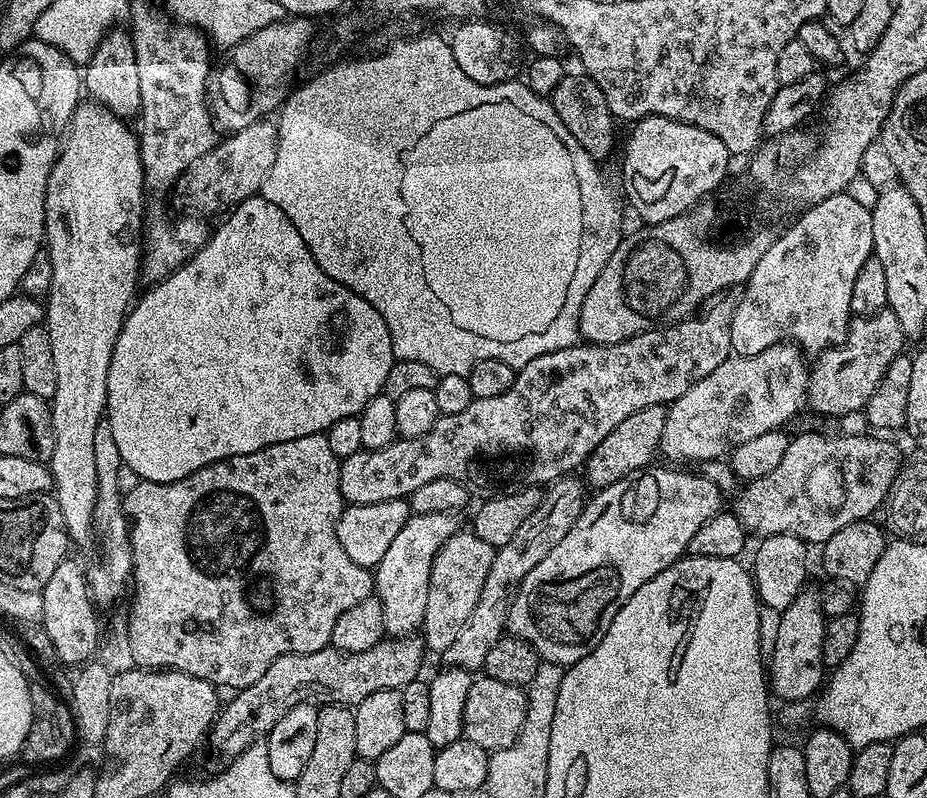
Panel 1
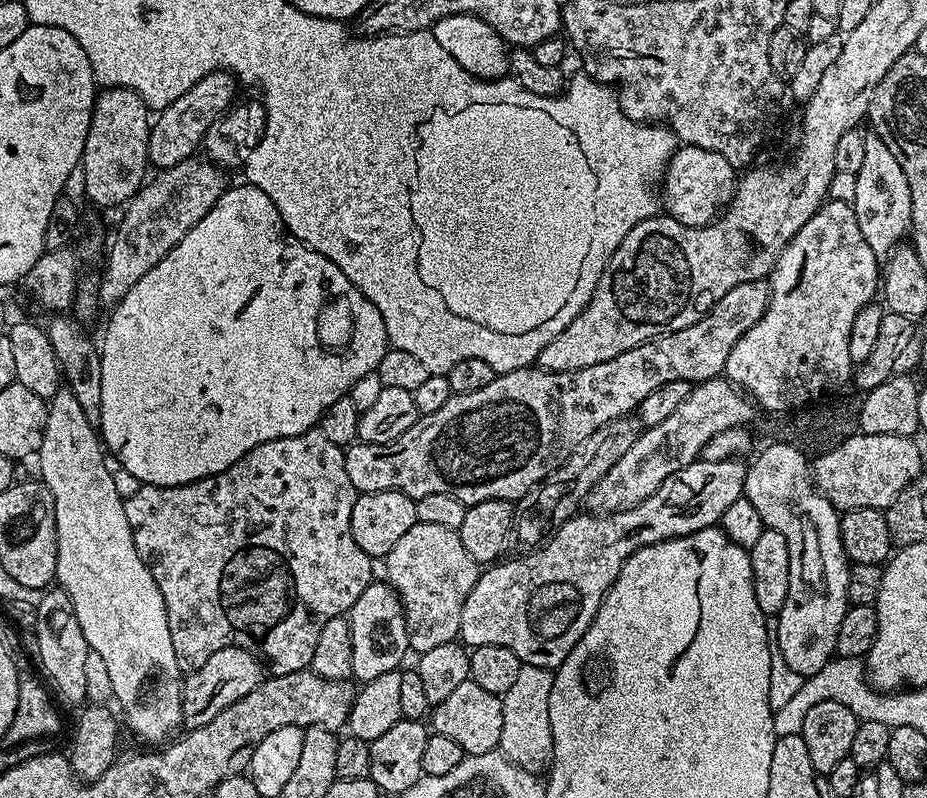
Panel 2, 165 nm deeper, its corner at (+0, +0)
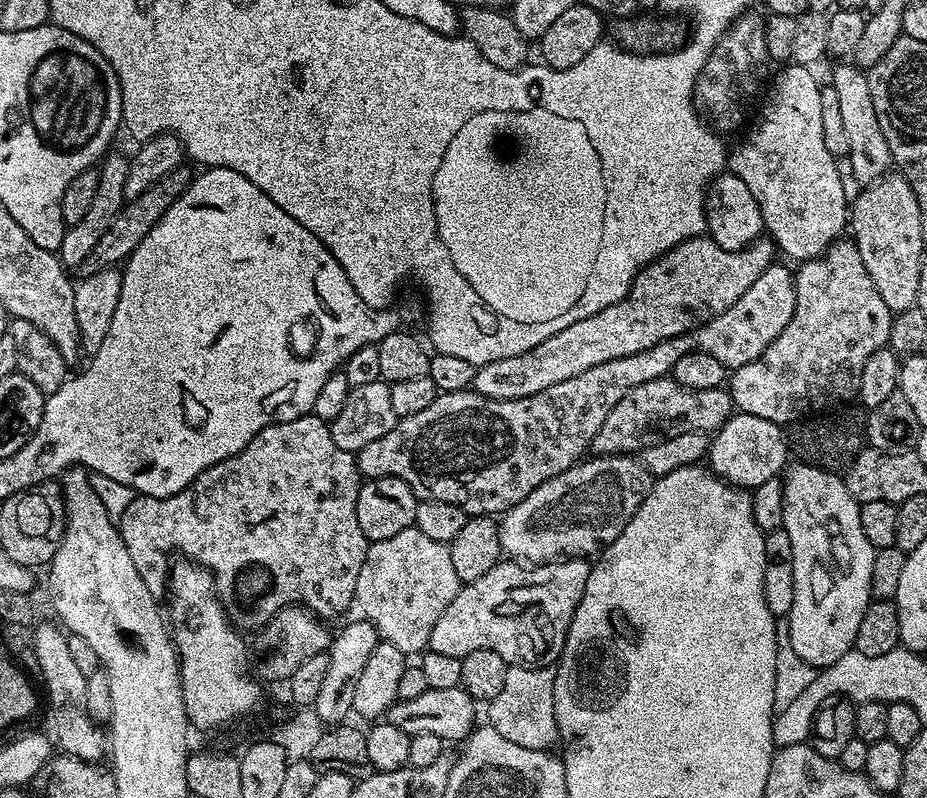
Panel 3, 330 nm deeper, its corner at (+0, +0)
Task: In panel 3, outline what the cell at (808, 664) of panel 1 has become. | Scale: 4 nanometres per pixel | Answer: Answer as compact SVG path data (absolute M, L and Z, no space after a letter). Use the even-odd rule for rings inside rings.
M796 462L783 473L782 487L783 529L790 534L790 550L794 550L794 602L787 615L789 642L794 654L803 663L819 670L838 662L842 654L855 649L858 625L873 599L870 574L878 549L862 531L860 501L852 497L850 490L846 490L843 479L837 473Z

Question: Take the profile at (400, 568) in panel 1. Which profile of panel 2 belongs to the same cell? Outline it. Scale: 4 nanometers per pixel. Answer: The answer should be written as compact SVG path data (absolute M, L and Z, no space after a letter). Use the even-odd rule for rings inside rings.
M373 582L358 594L358 600L346 614L351 628L352 676L360 682L373 681L381 674L397 671L405 654L409 653L408 631L401 618L403 608L396 589L387 582Z

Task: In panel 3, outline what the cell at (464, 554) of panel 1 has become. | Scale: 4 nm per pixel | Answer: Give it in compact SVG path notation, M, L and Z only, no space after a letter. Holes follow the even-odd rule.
M413 526L389 540L369 543L366 562L358 573L354 604L360 607L359 615L376 627L383 643L398 646L406 654L420 654L428 648L430 632L442 618L442 610L454 602L461 587L448 545L426 538Z

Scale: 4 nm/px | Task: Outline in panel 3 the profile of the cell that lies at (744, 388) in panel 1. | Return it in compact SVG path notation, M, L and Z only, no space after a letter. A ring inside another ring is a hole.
M635 455L598 456L581 459L570 470L542 482L538 490L530 490L522 502L499 517L500 546L505 557L516 562L527 562L532 566L551 564L565 558L588 558L591 552L599 553L611 544L630 522L630 518L644 501L650 487L650 473Z

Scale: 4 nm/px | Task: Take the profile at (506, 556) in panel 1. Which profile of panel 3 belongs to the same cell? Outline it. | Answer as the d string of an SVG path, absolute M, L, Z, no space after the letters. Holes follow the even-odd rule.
M671 375L662 376L652 382L642 382L642 386L632 387L617 402L614 410L606 414L606 422L602 422L602 430L594 434L590 448L598 456L636 454L674 434L715 433L733 415L732 394L727 387L690 390L683 388Z

